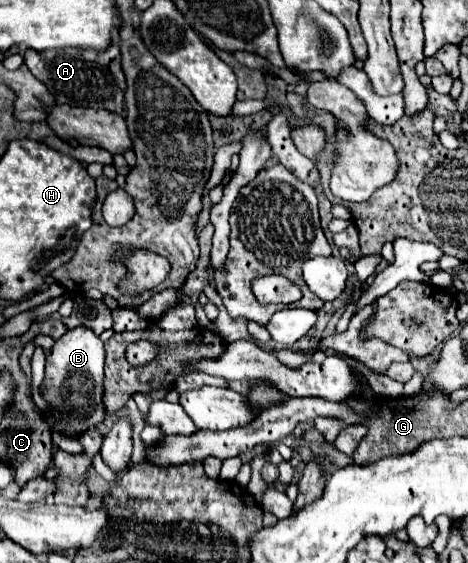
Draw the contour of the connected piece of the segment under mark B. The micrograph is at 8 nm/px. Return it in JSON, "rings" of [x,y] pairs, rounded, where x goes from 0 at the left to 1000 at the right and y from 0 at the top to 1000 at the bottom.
{"rings":[[[158,581],[141,588],[111,616],[98,645],[98,694],[94,709],[107,716],[107,734],[124,748],[124,758],[145,776],[162,780],[162,773],[179,769],[192,758],[205,758],[222,748],[222,719],[218,719],[218,673],[222,673],[222,606],[188,581]]]}

